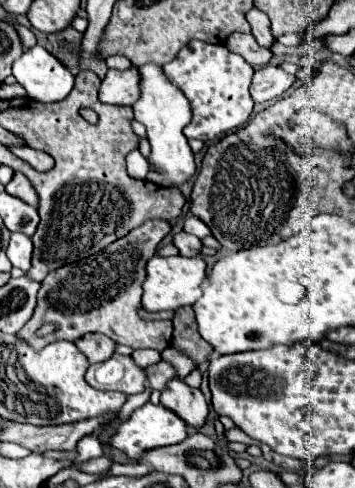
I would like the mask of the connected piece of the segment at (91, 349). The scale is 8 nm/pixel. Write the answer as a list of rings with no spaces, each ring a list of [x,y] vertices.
[[[86,334],[84,338],[78,338],[74,342],[76,348],[90,360],[90,364],[104,362],[114,354],[114,342],[104,334]]]

